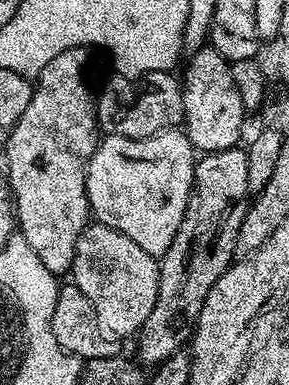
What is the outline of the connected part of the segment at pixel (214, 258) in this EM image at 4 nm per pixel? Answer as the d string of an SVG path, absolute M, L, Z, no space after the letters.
M234 147L218 153L206 153L194 164L193 189L189 193L187 211L179 231L159 259L159 295L155 307L147 315L147 323L135 335L136 360L145 367L162 365L169 357L176 357L190 344L193 328L203 311L203 303L215 287L219 275L233 264L237 252L239 227L251 204L251 190L247 183L247 155L245 149Z

